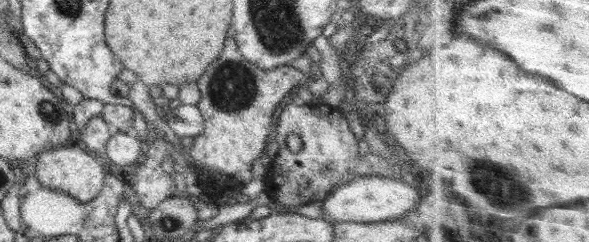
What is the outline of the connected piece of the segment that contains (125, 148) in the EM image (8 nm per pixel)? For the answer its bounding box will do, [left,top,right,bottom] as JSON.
[105,131,142,168]

